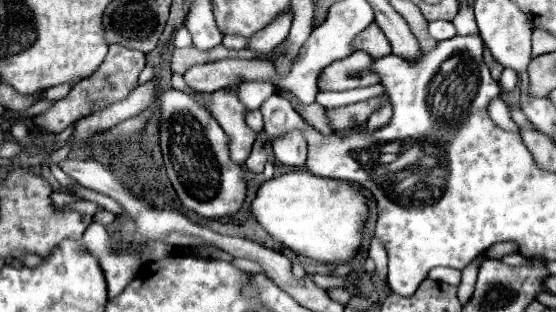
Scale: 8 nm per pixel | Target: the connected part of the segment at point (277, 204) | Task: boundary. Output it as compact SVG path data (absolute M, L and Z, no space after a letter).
M294 170L264 182L250 202L250 212L282 248L318 262L340 264L352 260L360 248L368 206L366 198L346 180L320 178L306 170Z

